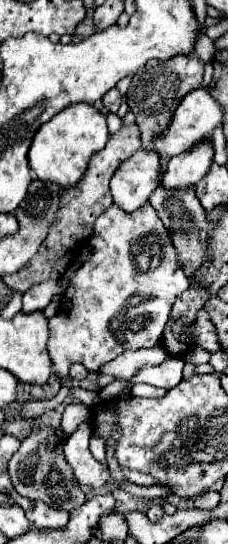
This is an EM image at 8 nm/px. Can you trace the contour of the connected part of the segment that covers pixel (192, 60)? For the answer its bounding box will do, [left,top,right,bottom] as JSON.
[126,53,204,153]

